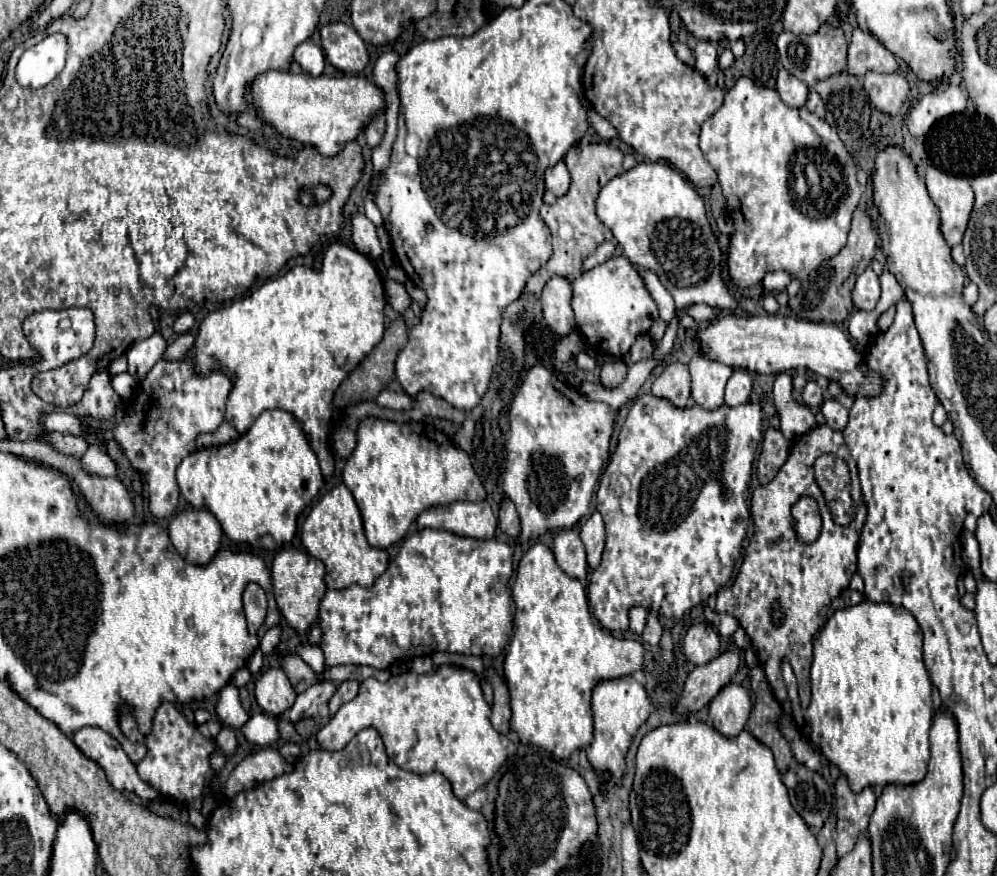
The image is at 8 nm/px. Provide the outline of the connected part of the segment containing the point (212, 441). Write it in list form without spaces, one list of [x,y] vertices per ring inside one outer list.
[[[224,421],[216,431],[200,435],[200,437],[196,439],[196,443],[198,443],[198,447],[202,449],[202,447],[210,447],[210,445],[224,445],[224,443],[228,443],[228,441],[236,441],[238,437],[240,437],[240,433],[238,433],[230,423]]]

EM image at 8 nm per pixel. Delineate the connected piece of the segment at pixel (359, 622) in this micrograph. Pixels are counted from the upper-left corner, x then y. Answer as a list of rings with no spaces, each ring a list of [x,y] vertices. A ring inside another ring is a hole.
[[[420,529],[416,531],[412,537],[408,537],[400,549],[400,553],[396,555],[396,559],[392,559],[390,567],[386,569],[386,573],[376,579],[376,583],[368,589],[360,587],[360,585],[352,585],[346,589],[338,589],[338,591],[326,591],[324,599],[320,601],[320,629],[322,629],[322,651],[324,651],[324,673],[334,667],[334,665],[368,665],[374,669],[388,669],[394,661],[408,661],[414,659],[418,655],[430,655],[432,651],[448,651],[448,653],[462,653],[462,655],[488,655],[488,657],[496,657],[502,653],[502,649],[506,647],[510,633],[512,633],[512,613],[510,613],[510,593],[508,593],[508,581],[510,575],[514,571],[512,567],[512,559],[514,559],[514,543],[502,543],[496,539],[474,539],[474,537],[462,537],[444,529]]]

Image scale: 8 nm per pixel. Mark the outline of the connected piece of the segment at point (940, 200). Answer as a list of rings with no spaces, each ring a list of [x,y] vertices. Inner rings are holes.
[[[926,167],[924,181],[934,205],[940,209],[940,231],[946,243],[962,243],[962,235],[974,205],[972,179],[952,177],[938,171],[936,167]]]

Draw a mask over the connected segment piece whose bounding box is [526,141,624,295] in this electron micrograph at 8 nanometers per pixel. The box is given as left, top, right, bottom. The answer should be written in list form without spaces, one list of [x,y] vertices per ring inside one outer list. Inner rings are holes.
[[[598,141],[598,143],[590,143],[584,147],[570,147],[568,153],[564,155],[564,163],[570,171],[572,183],[566,195],[558,197],[554,205],[542,205],[540,207],[540,215],[546,221],[546,225],[552,231],[554,237],[554,255],[548,261],[548,265],[542,269],[542,275],[534,275],[526,287],[528,293],[540,295],[544,283],[550,277],[564,277],[564,279],[576,279],[582,275],[582,263],[588,255],[594,253],[594,249],[602,243],[602,241],[610,241],[612,239],[612,231],[600,223],[600,219],[596,217],[594,211],[594,201],[596,195],[600,193],[600,189],[616,175],[620,175],[622,169],[622,159],[624,153],[612,145],[610,141]]]

